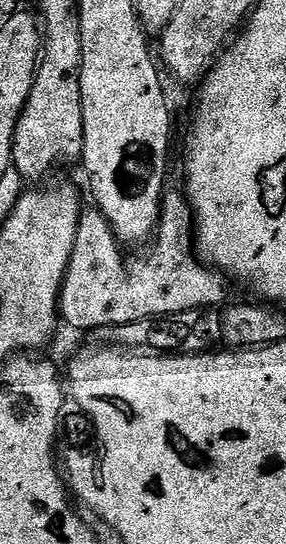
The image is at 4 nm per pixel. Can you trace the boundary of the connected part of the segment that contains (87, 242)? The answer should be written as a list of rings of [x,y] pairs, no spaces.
[[[170,190],[161,204],[161,221],[155,238],[148,244],[149,252],[125,260],[121,256],[122,244],[117,242],[103,213],[96,209],[82,210],[71,261],[61,286],[60,318],[77,331],[97,333],[103,327],[118,327],[140,319],[220,308],[226,302],[227,279],[195,254],[195,239],[191,234],[194,227],[193,209],[184,194]]]

